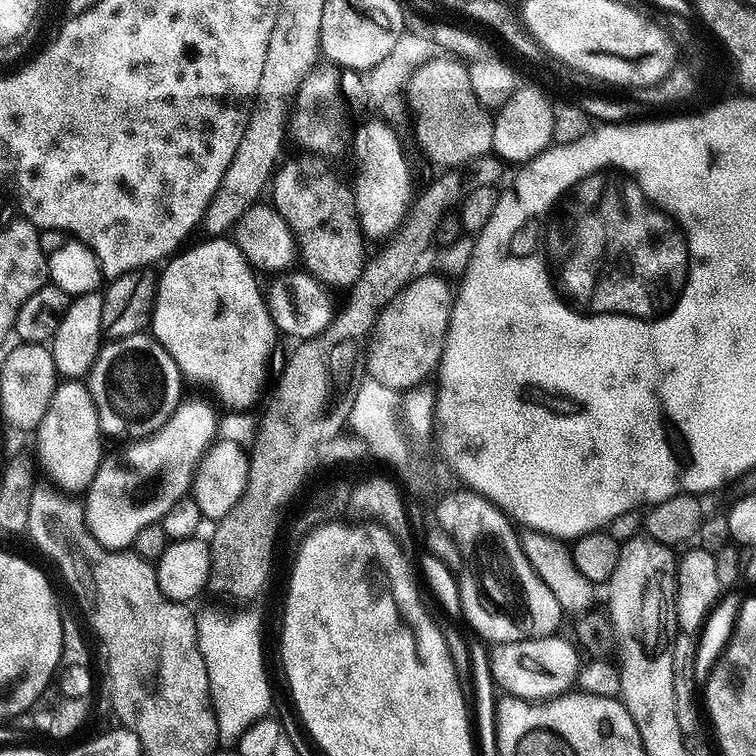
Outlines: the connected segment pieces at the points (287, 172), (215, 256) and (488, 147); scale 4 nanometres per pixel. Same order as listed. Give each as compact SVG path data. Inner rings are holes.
M298 160L284 162L275 169L271 178L270 203L292 227L303 271L310 272L312 277L329 289L351 289L362 274L366 259L364 246L360 242L360 223L352 207L351 187L316 164Z
M227 235L203 239L197 244L189 243L159 269L150 332L166 350L166 354L174 358L185 381L193 380L194 383L209 388L226 407L240 412L243 408L250 407L260 396L264 378L268 374L268 358L272 354L278 333L272 316L268 313L268 302L262 291L262 284L256 281L257 273L238 250L235 239Z
M448 54L425 59L424 62L413 70L407 80L406 92L412 95L410 100L411 111L416 111L416 132L420 135L420 144L424 147L424 156L432 164L437 164L437 169L447 170L460 168L479 156L487 156L492 152L492 121L489 109L484 108L474 98L474 89L470 86L470 74L467 67L459 59Z

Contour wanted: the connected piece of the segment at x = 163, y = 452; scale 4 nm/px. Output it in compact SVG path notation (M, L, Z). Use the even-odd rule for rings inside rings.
M188 398L181 399L179 405L170 414L170 418L166 418L166 422L158 430L154 430L148 436L142 436L138 440L125 443L121 452L105 455L98 466L98 472L94 474L94 478L90 482L86 495L83 497L82 503L84 505L84 517L88 523L90 534L94 534L94 538L104 548L109 548L111 552L119 552L121 550L128 550L135 545L138 534L142 534L142 530L146 530L146 526L151 524L159 524L160 519L166 514L166 510L170 510L170 506L174 506L174 502L178 502L183 496L189 495L192 486L192 475L196 473L197 466L200 465L200 459L204 457L205 452L208 451L210 445L217 439L216 433L216 412L204 400L188 400Z

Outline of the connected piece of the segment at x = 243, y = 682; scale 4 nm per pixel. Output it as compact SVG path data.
M212 610L204 612L195 621L196 645L208 668L208 690L210 693L210 708L214 713L214 728L220 731L220 736L229 742L235 741L244 729L253 721L261 719L268 707L273 707L272 692L268 689L268 680L264 677L264 652L260 649L260 620L248 612L236 612L231 616L228 612Z

